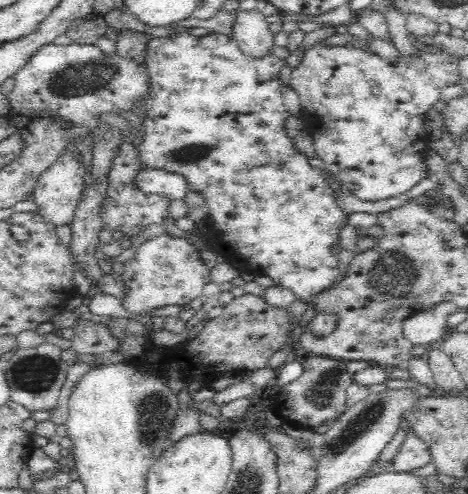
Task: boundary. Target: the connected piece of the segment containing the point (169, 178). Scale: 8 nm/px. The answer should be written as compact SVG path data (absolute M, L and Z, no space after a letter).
M162 168L146 169L140 172L140 187L148 193L164 193L172 197L172 201L186 196L190 183L184 175Z

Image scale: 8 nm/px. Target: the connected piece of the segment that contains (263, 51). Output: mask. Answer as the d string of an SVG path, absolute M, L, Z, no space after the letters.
M256 9L250 12L238 10L234 36L240 50L250 60L260 60L272 55L275 34L268 29L268 23Z

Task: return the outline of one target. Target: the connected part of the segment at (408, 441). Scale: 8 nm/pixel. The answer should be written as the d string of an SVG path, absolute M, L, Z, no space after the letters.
M413 432L407 434L391 460L393 472L410 473L431 462L427 444Z

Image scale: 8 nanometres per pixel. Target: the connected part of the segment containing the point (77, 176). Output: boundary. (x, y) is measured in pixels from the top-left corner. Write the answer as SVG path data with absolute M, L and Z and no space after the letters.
M65 153L62 158L58 159L51 168L48 168L44 175L40 176L36 188L34 188L31 199L38 206L36 216L41 220L41 224L50 224L51 226L68 226L74 222L78 204L81 202L83 195L83 185L85 184L83 175L85 168L77 158L72 157L72 154Z

